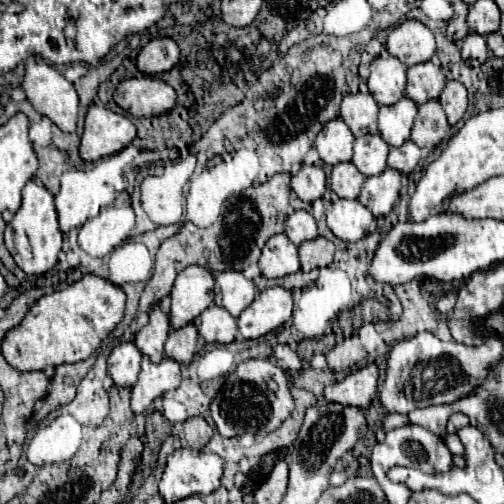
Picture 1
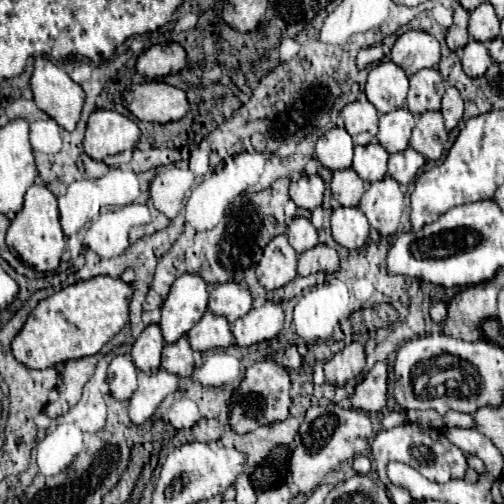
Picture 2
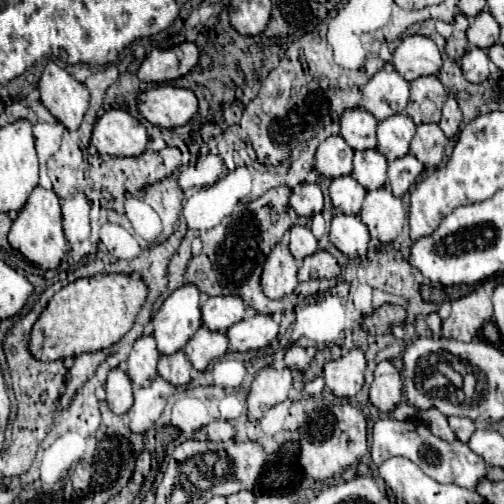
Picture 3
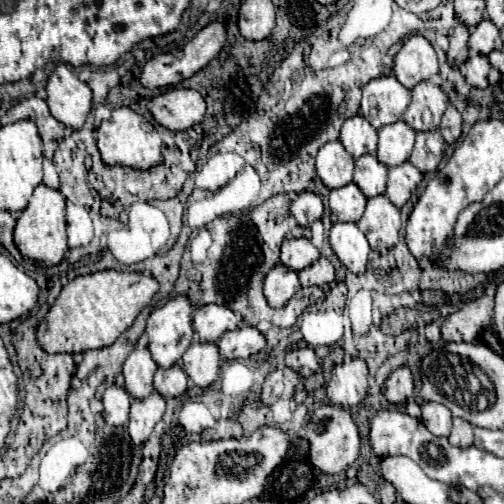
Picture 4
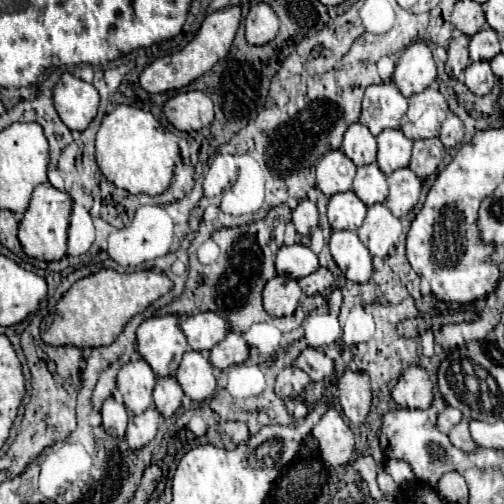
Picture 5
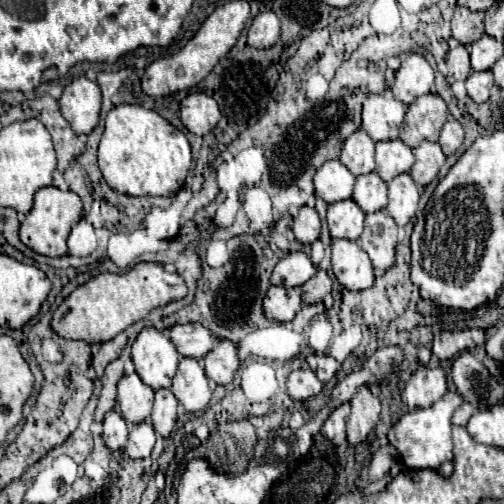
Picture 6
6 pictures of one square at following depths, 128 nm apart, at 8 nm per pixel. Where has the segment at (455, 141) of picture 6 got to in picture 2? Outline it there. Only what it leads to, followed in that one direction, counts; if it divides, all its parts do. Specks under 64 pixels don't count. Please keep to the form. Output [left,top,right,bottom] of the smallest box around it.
[440,86,464,130]

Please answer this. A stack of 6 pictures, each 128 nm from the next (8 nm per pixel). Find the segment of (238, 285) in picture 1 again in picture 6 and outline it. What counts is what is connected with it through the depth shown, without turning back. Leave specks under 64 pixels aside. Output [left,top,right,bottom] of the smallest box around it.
[170,324,216,358]

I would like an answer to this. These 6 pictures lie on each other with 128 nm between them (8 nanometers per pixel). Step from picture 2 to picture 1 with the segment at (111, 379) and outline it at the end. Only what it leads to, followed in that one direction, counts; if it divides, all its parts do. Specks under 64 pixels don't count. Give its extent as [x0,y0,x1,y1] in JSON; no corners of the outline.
[108,340,142,386]

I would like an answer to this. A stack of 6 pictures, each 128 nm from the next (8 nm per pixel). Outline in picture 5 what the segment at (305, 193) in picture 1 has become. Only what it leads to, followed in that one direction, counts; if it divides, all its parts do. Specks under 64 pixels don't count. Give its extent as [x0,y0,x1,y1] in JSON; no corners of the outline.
[292,198,318,234]

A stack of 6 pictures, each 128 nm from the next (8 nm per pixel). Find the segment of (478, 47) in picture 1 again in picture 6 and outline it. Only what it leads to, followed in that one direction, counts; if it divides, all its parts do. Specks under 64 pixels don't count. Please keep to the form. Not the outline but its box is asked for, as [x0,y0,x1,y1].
[466,70,494,102]

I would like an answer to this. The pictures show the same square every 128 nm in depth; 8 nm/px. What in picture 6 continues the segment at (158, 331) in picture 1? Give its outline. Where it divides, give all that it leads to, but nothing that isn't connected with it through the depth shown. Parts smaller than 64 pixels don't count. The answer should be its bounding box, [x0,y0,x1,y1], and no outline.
[118,372,154,424]

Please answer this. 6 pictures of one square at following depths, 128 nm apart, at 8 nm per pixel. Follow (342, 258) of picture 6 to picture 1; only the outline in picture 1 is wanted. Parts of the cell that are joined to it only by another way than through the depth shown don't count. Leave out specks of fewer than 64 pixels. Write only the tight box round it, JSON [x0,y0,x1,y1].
[328,198,372,242]

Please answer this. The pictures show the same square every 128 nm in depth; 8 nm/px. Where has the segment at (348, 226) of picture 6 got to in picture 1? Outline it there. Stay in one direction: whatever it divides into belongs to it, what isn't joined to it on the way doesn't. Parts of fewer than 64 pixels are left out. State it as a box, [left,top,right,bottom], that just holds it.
[330,162,364,198]

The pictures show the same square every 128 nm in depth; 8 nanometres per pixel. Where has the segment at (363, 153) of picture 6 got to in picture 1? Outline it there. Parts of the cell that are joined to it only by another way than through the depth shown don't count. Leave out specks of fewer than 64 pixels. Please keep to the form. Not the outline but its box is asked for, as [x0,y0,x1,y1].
[340,92,378,136]

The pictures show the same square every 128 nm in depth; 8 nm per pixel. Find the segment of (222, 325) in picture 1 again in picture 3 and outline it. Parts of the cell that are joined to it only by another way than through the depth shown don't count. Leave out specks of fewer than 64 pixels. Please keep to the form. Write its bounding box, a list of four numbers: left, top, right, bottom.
[184,326,228,370]

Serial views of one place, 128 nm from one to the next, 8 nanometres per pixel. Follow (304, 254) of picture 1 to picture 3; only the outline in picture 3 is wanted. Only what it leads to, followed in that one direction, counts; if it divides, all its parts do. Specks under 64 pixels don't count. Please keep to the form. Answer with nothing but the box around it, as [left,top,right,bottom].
[298,250,340,280]

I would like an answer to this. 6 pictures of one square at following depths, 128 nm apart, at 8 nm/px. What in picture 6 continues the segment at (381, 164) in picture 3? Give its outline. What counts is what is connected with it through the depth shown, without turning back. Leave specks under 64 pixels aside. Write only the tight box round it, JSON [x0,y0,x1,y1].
[352,172,386,212]

